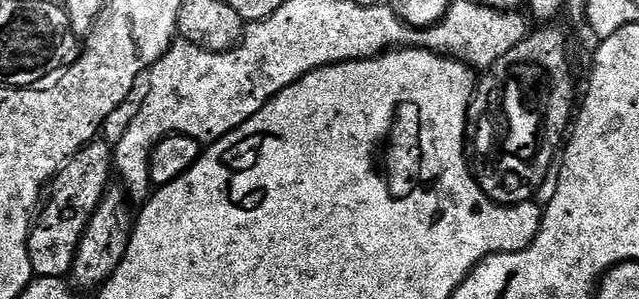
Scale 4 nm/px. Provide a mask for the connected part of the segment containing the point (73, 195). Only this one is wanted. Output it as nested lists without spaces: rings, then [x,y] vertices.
[[[94,139],[81,148],[55,176],[50,190],[52,197],[39,219],[33,224],[29,237],[29,259],[37,278],[65,278],[74,265],[75,253],[91,217],[109,190],[113,170],[111,144]]]

